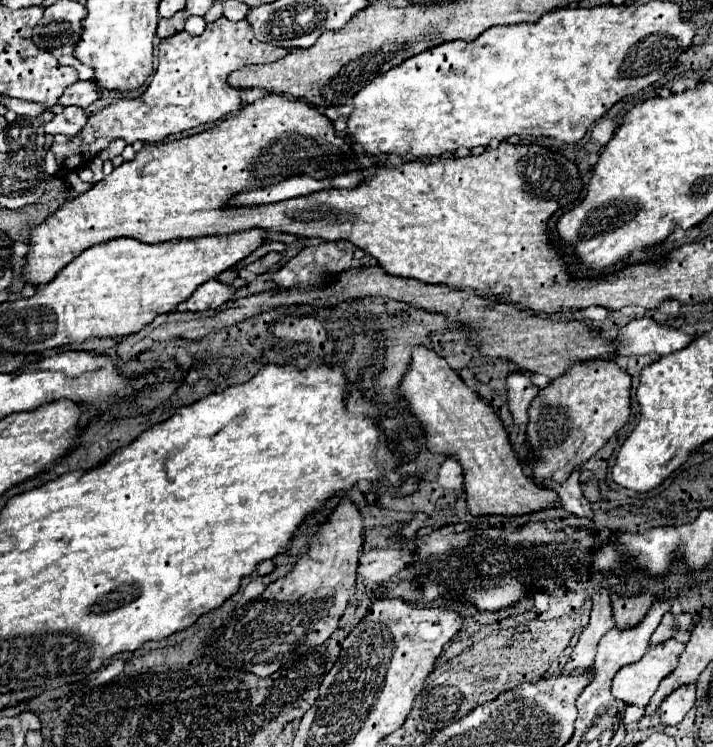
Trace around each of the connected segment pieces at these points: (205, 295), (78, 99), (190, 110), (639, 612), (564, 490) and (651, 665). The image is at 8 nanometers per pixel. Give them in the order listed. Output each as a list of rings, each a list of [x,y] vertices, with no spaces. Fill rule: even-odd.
[[[208,280],[190,296],[190,300],[186,300],[186,310],[190,310],[190,312],[216,310],[224,302],[228,302],[232,298],[232,294],[234,294],[232,286],[226,286],[218,280]]]
[[[78,80],[74,84],[70,84],[70,88],[60,96],[58,104],[60,106],[80,106],[80,108],[88,108],[94,100],[100,98],[100,92],[96,88],[96,84],[92,80]]]
[[[218,18],[216,22],[206,24],[204,34],[194,38],[186,32],[178,32],[172,38],[162,40],[158,48],[158,68],[152,76],[150,86],[140,98],[134,100],[122,98],[106,106],[100,114],[90,116],[86,130],[82,130],[78,136],[72,138],[54,136],[50,150],[60,168],[80,170],[86,166],[86,162],[92,162],[94,156],[98,156],[104,148],[108,148],[108,144],[116,138],[126,140],[126,144],[134,144],[136,140],[158,144],[172,134],[180,134],[184,130],[192,130],[208,122],[218,122],[220,118],[234,114],[242,108],[240,94],[244,90],[230,88],[226,84],[228,74],[248,64],[276,62],[286,54],[288,54],[286,48],[258,42],[250,32],[246,20],[230,22],[226,18]]]
[[[640,592],[636,596],[620,596],[612,594],[614,604],[614,622],[620,628],[628,628],[632,624],[638,624],[646,612],[652,606],[652,592]]]
[[[572,472],[570,478],[568,478],[566,482],[562,482],[562,484],[558,484],[558,482],[554,482],[554,480],[546,480],[542,486],[552,488],[552,490],[560,496],[560,506],[562,506],[566,512],[570,512],[570,514],[574,514],[574,516],[578,516],[578,518],[582,518],[582,516],[584,516],[584,518],[592,518],[592,516],[594,516],[588,500],[586,500],[584,494],[582,494],[582,486],[580,486],[578,472]]]
[[[666,640],[658,646],[648,648],[642,660],[622,668],[614,676],[614,696],[626,704],[646,708],[650,698],[658,690],[658,684],[676,668],[682,652],[684,644],[676,640]]]

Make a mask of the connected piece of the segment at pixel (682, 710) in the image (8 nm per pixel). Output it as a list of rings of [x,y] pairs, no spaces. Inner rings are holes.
[[[696,682],[678,686],[660,704],[660,720],[668,726],[680,724],[688,714],[688,710],[694,706],[696,698]]]

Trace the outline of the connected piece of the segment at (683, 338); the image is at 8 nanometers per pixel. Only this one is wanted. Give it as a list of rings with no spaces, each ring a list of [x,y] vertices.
[[[650,318],[632,320],[628,326],[620,328],[618,334],[618,356],[638,356],[638,354],[660,354],[682,350],[694,340],[696,334],[686,334],[682,330],[658,324]]]

